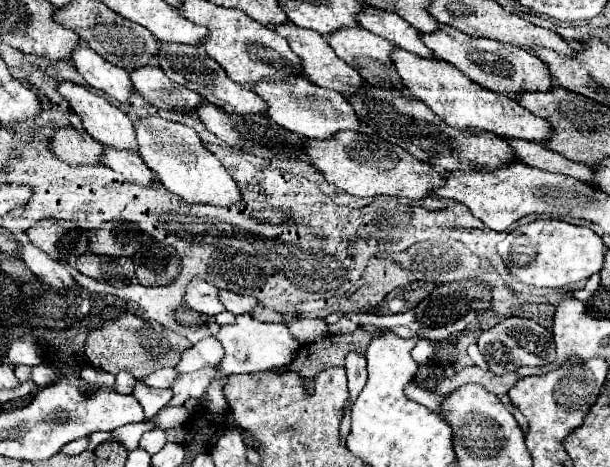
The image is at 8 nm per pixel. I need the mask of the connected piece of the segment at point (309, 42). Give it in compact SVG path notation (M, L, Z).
M284 23L284 25L274 25L274 31L278 31L278 35L282 35L290 49L300 57L302 61L302 71L306 75L306 79L310 79L312 83L326 87L326 89L334 89L338 93L354 93L362 87L362 77L350 67L346 65L342 59L338 59L338 55L332 51L332 47L326 43L326 39L322 35L318 35L312 29L300 29L294 23Z

